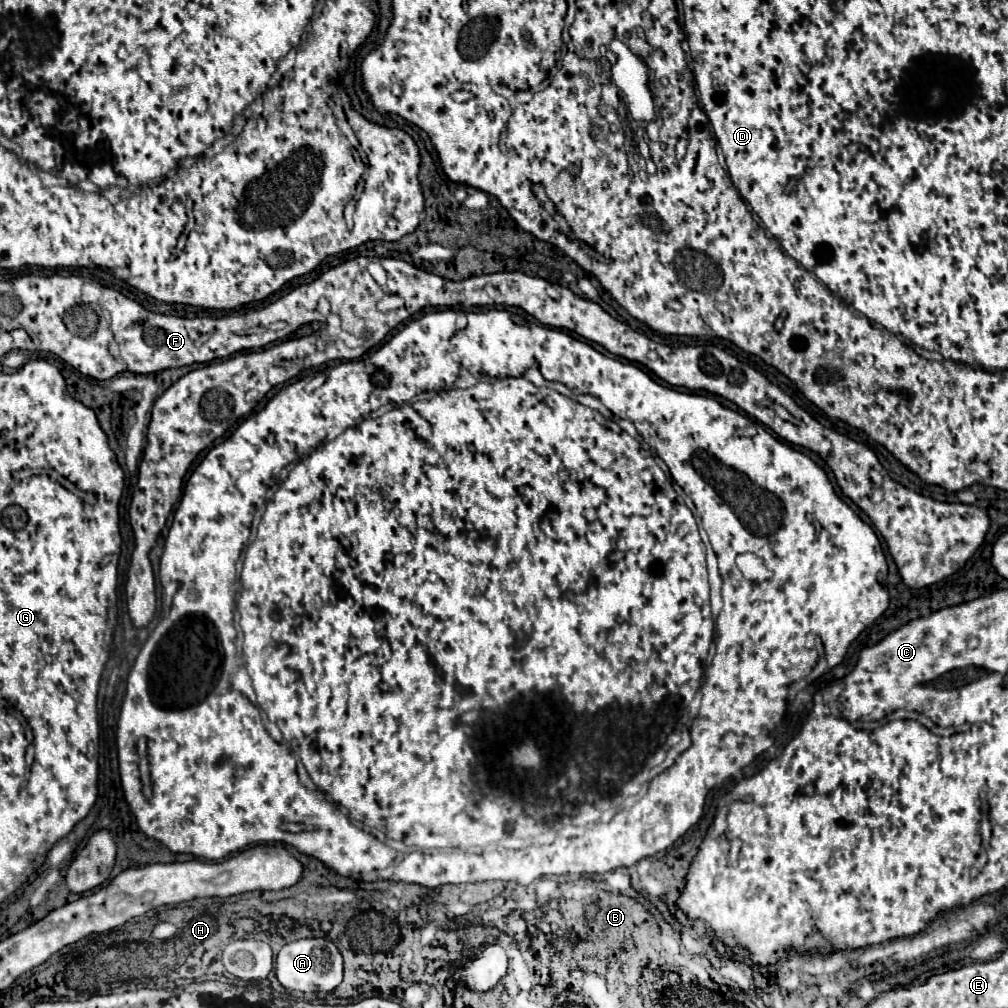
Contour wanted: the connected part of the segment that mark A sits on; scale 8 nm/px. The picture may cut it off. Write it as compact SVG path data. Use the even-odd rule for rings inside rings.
M305 938L285 944L275 958L275 974L283 988L299 992L331 992L343 980L344 963L337 946L325 938Z

